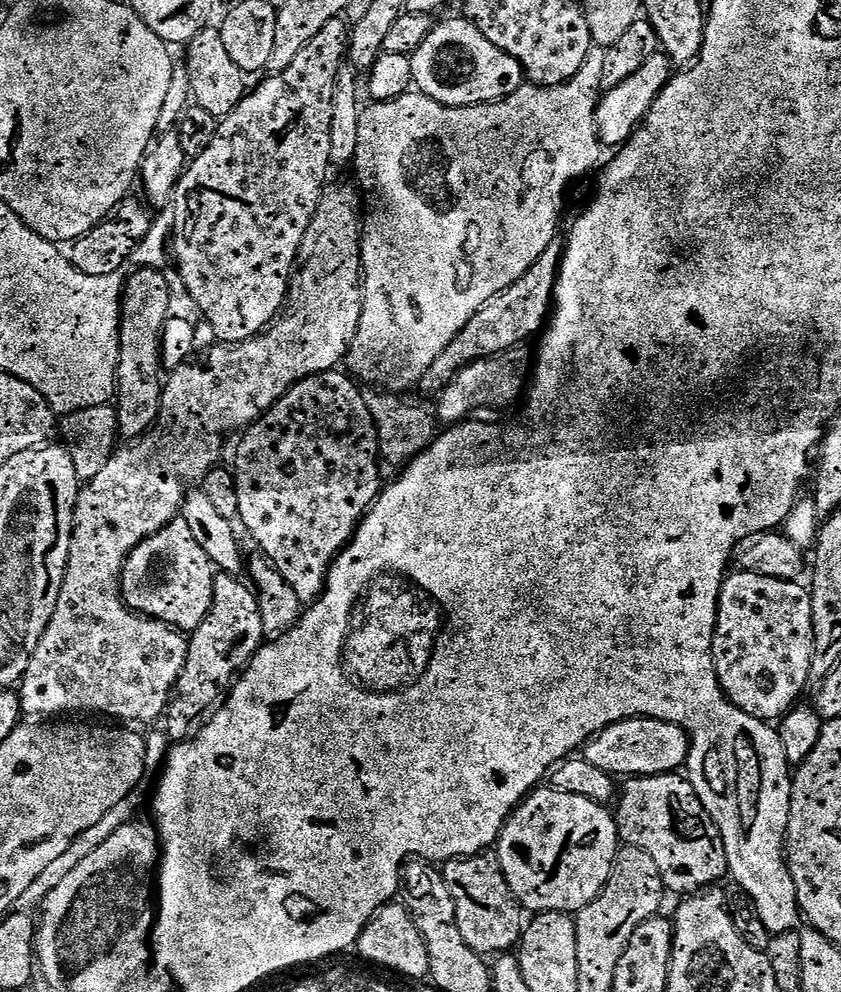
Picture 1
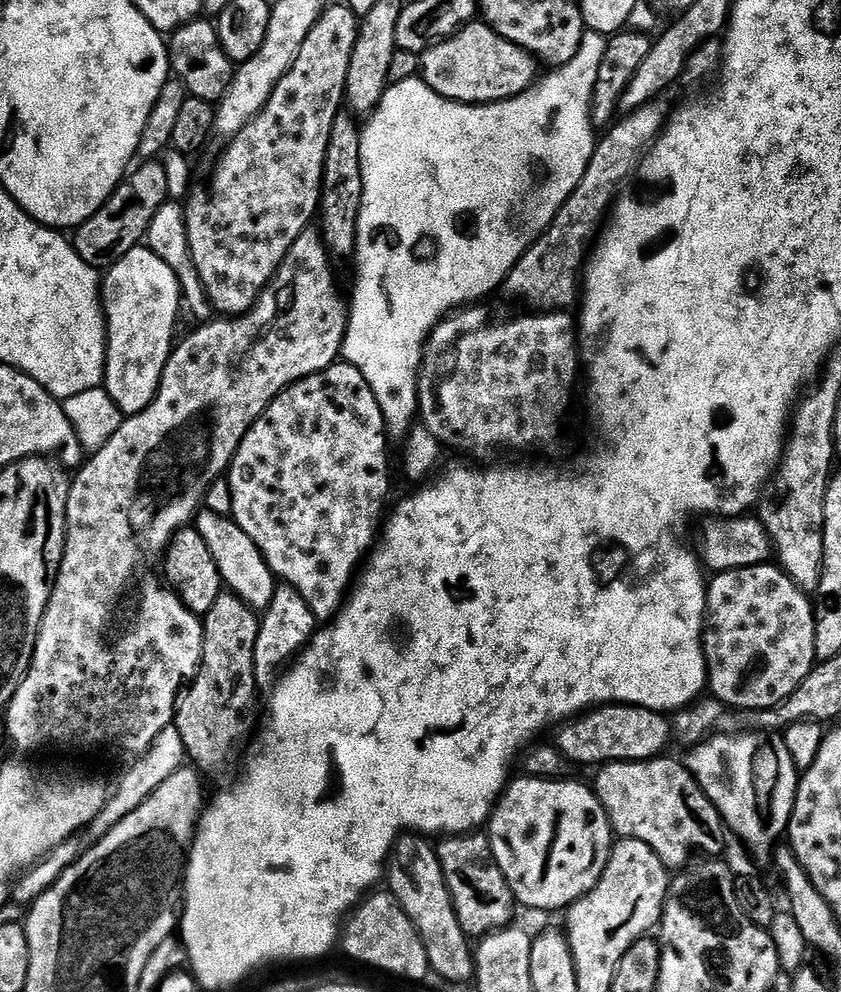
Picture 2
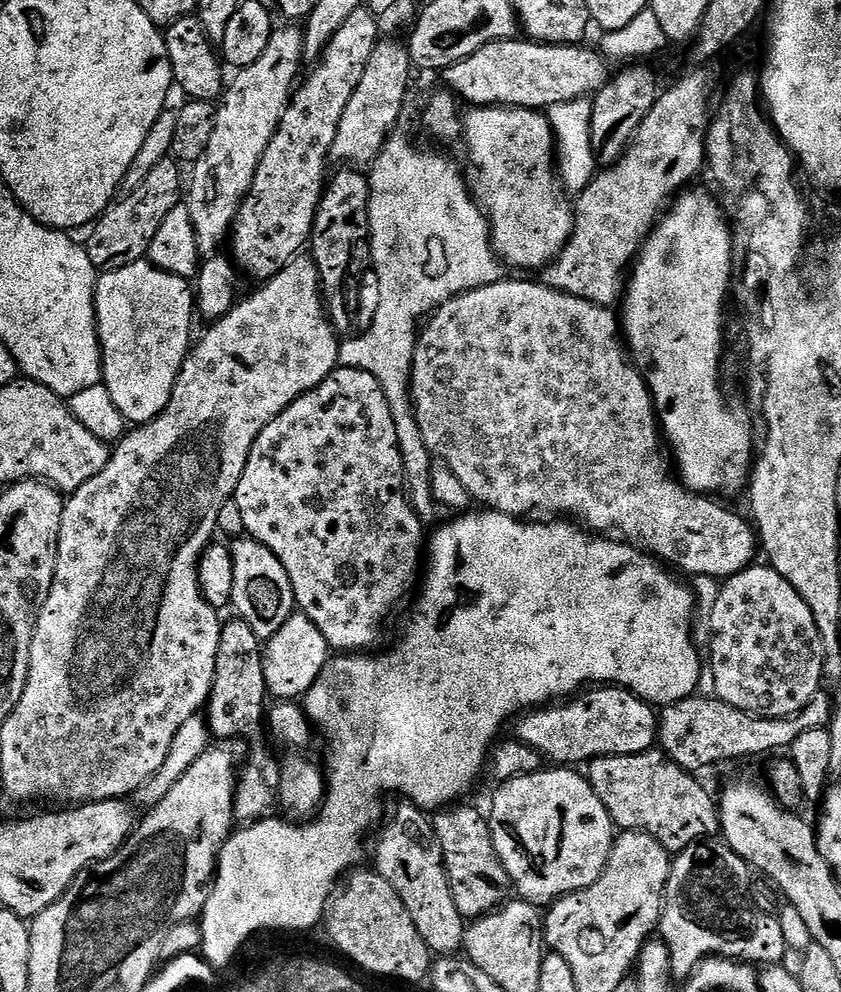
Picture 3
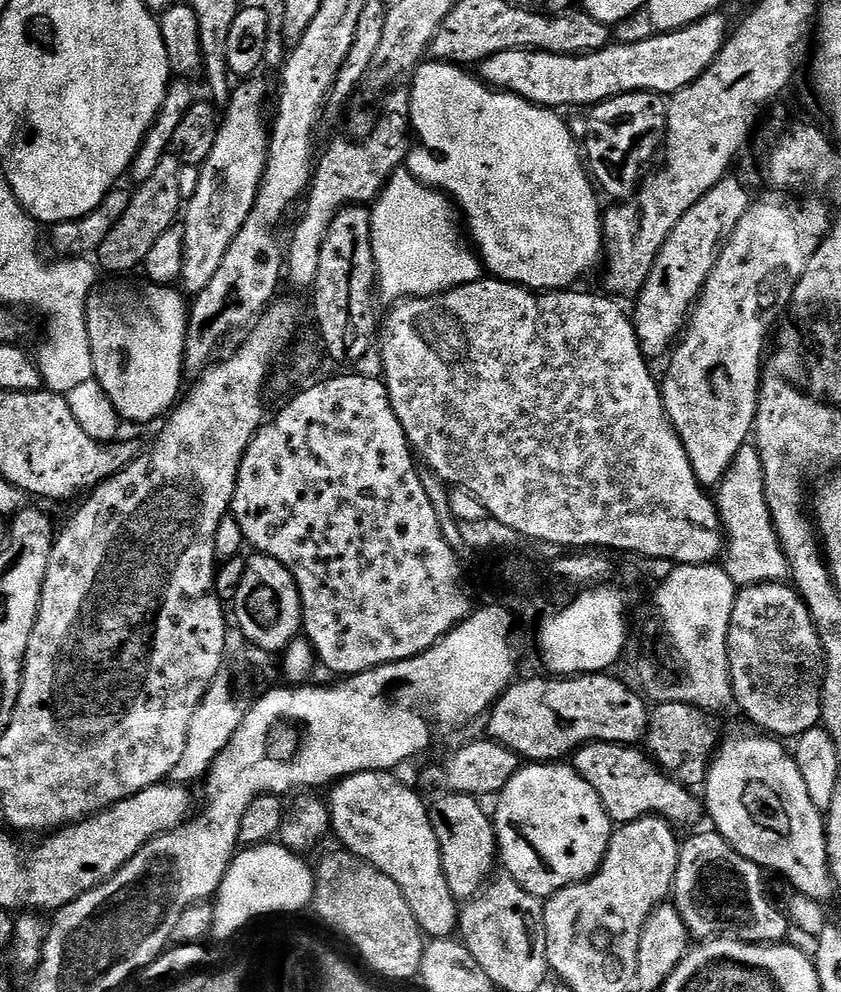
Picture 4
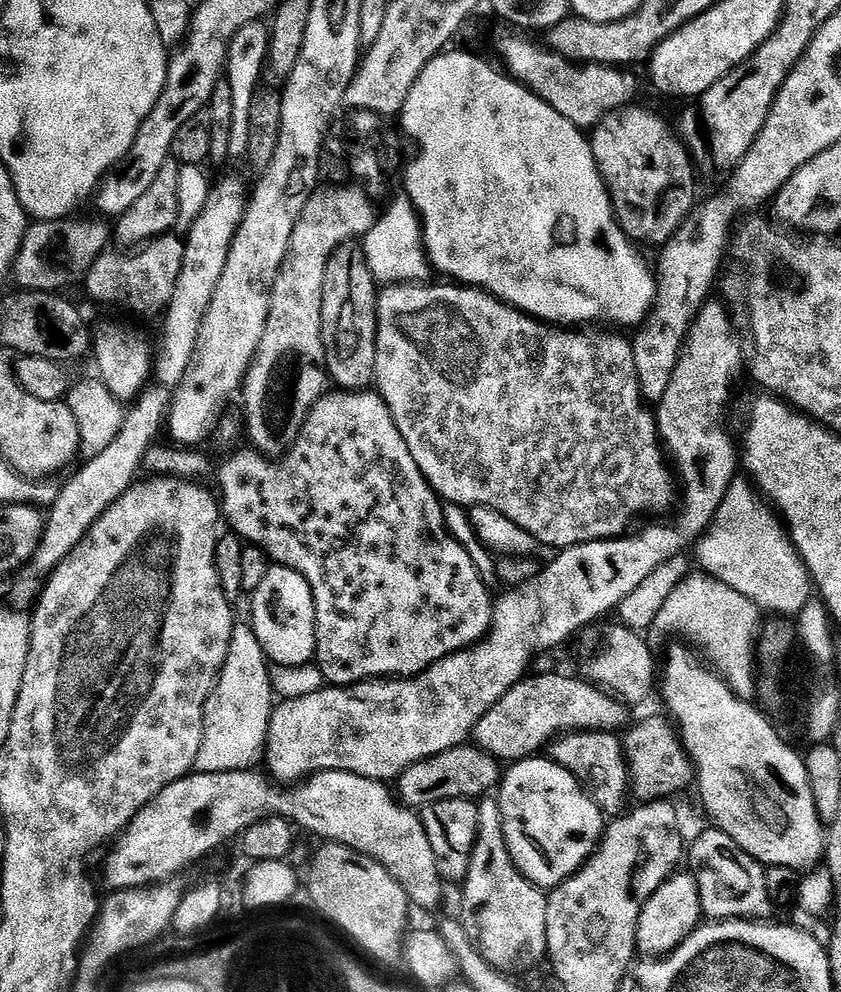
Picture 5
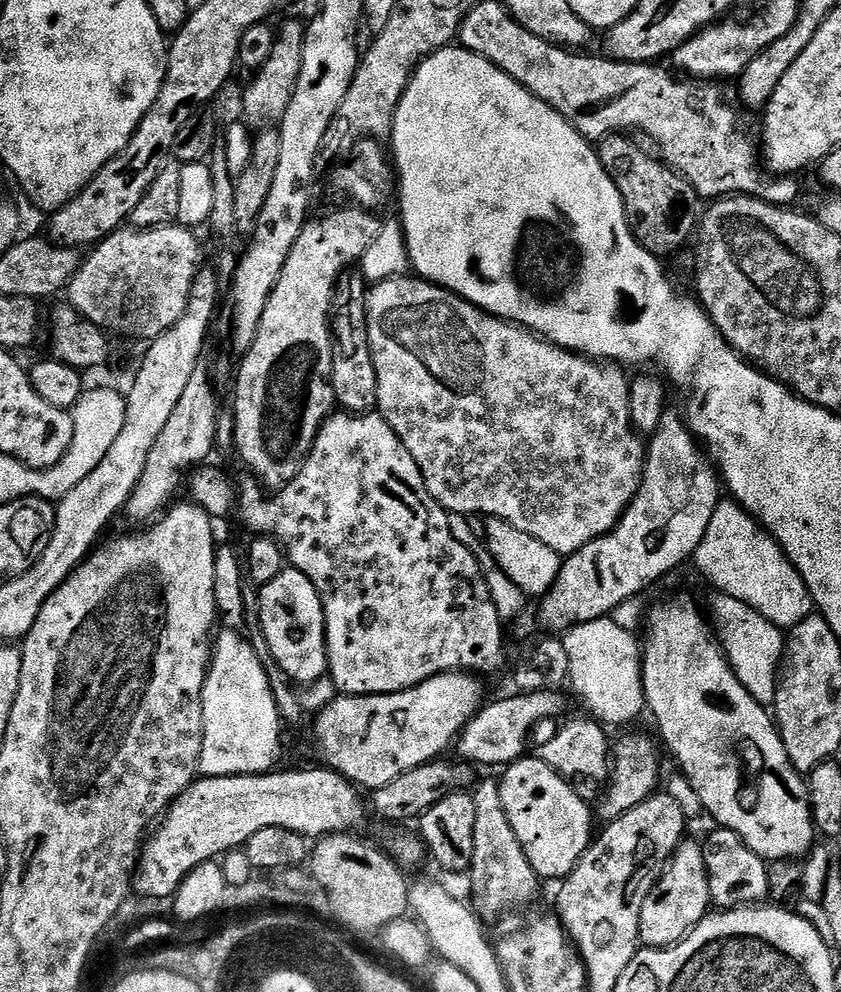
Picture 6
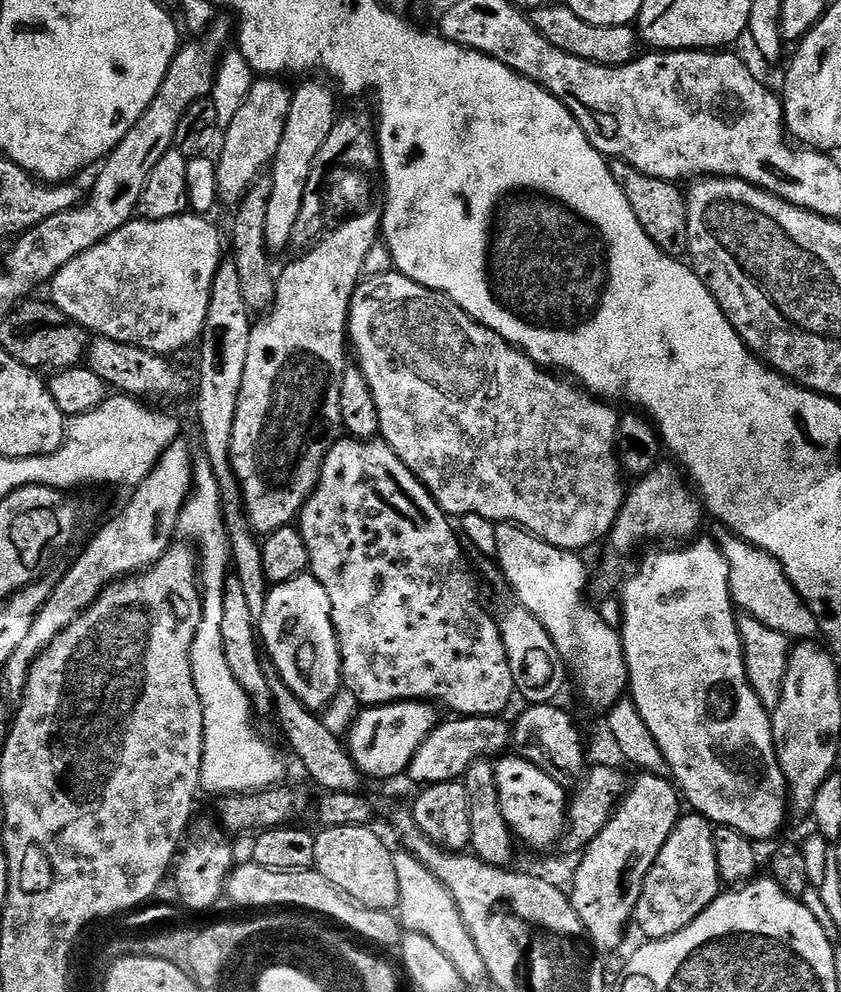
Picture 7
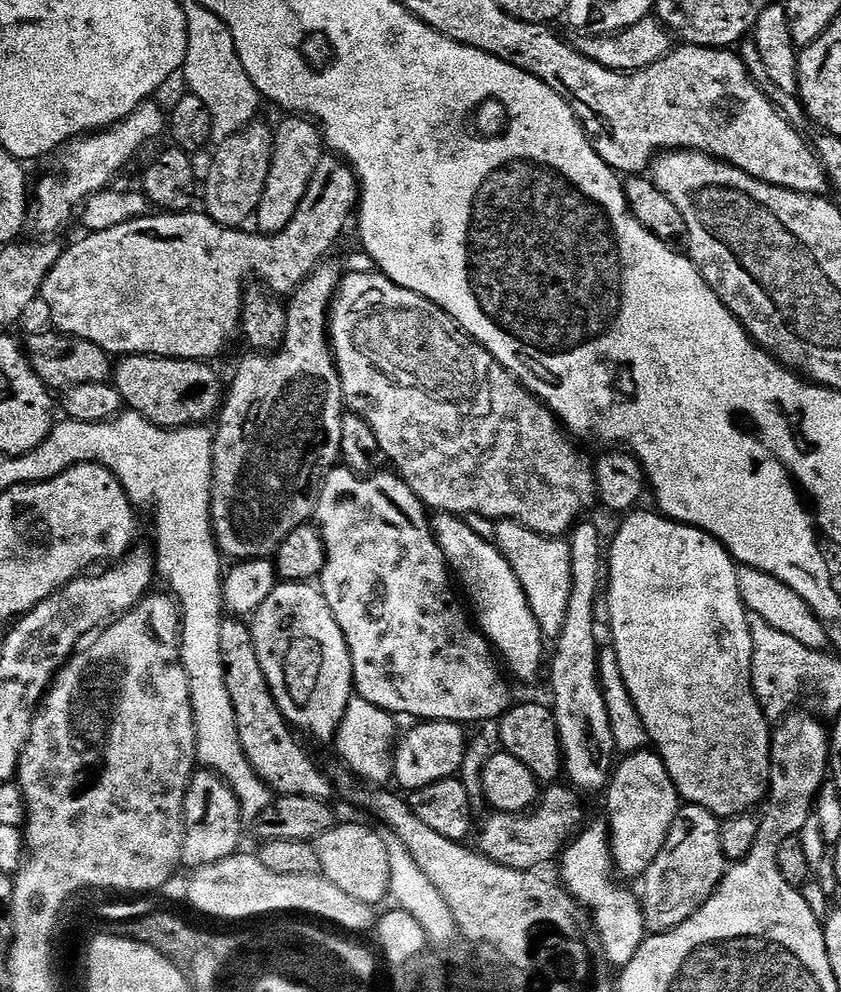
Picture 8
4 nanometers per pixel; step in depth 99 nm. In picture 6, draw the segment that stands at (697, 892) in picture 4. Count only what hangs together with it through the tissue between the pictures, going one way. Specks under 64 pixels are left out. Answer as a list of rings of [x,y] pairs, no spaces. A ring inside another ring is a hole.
[[[717,827],[716,832],[702,840],[704,861],[708,871],[710,901],[717,909],[743,908],[756,906],[768,900],[768,864],[734,830]]]

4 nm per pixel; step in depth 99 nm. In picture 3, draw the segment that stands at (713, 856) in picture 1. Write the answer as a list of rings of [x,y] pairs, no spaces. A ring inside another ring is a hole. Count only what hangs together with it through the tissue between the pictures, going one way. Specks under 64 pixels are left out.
[[[663,751],[603,756],[587,765],[586,779],[617,829],[650,834],[669,854],[721,831],[717,797],[712,797],[693,773],[675,764]]]

